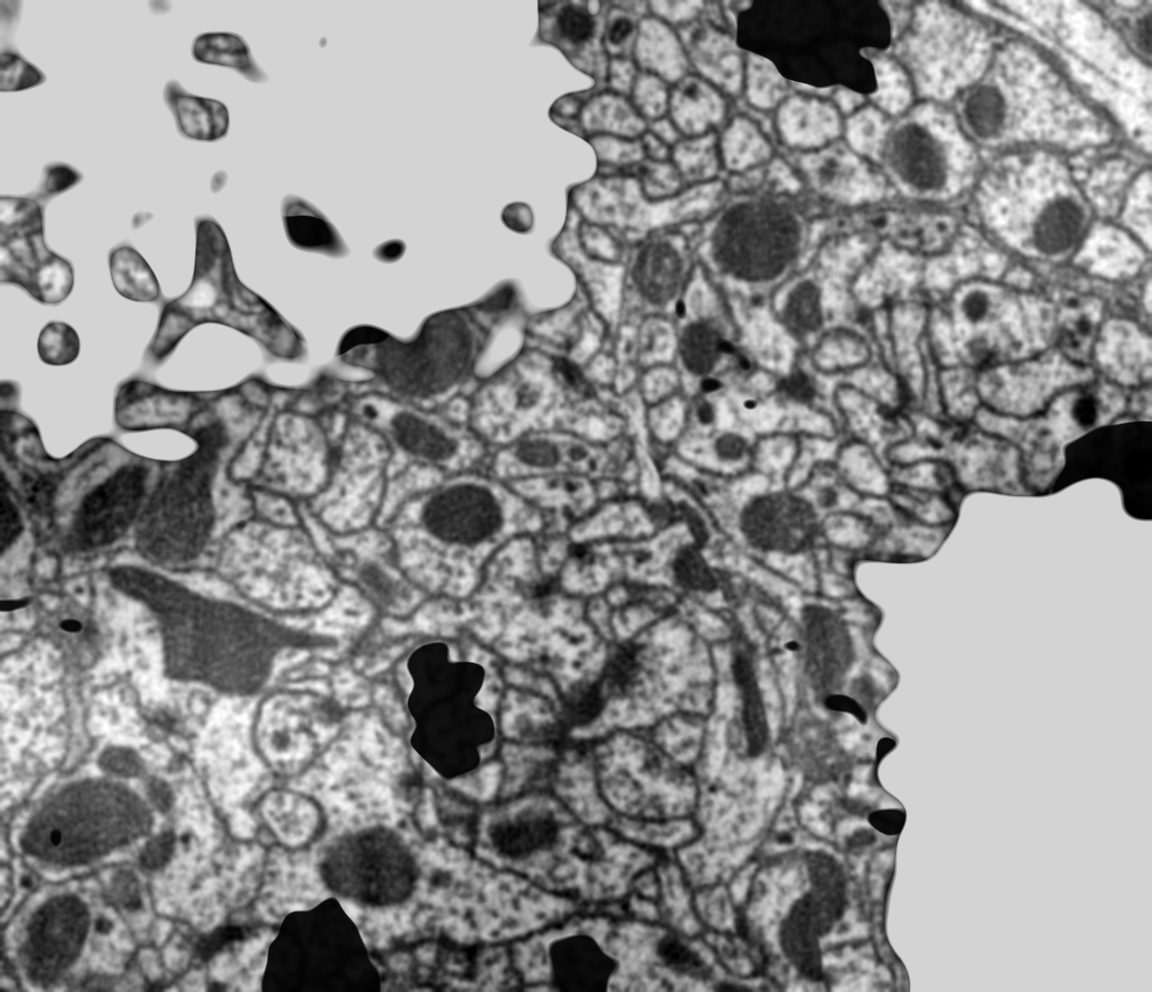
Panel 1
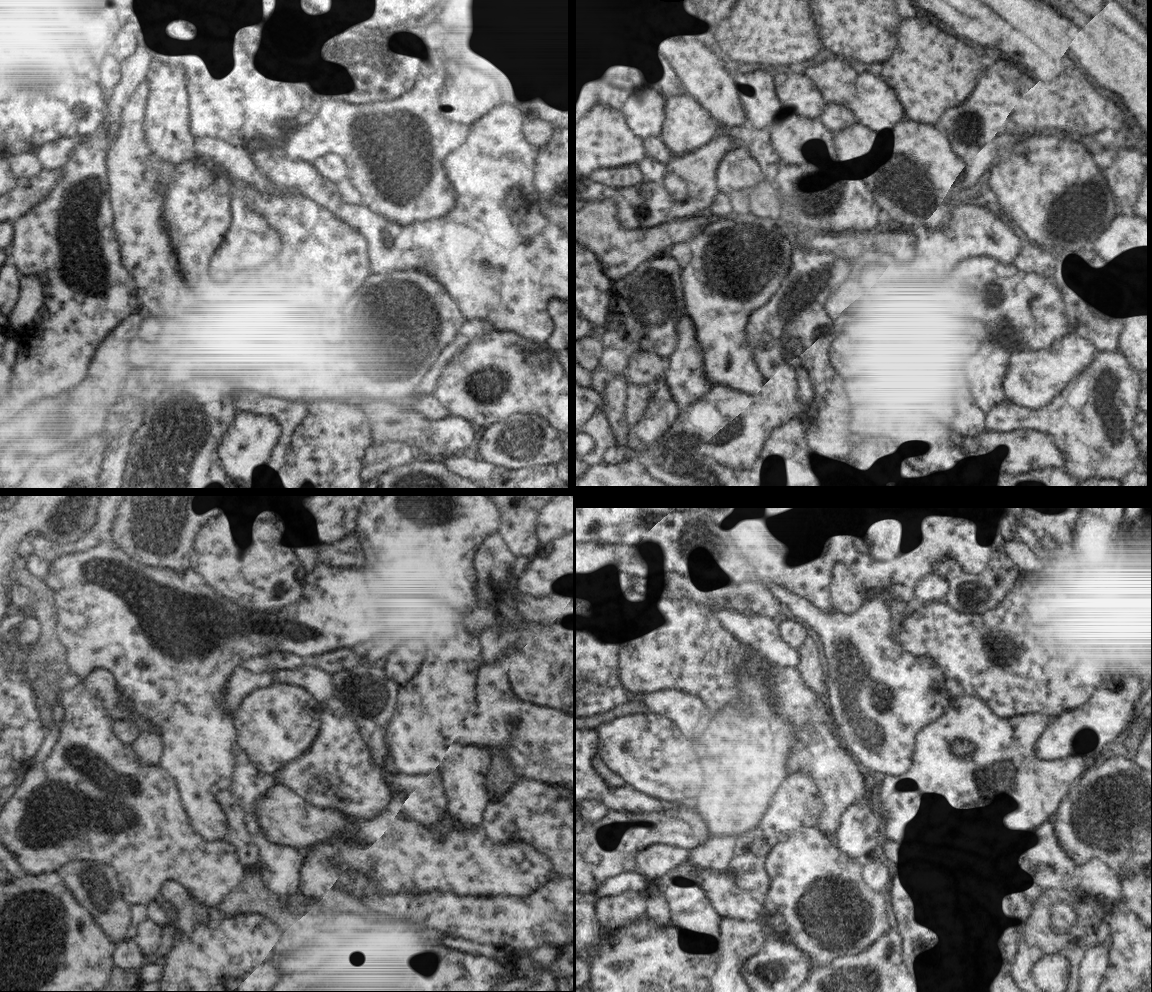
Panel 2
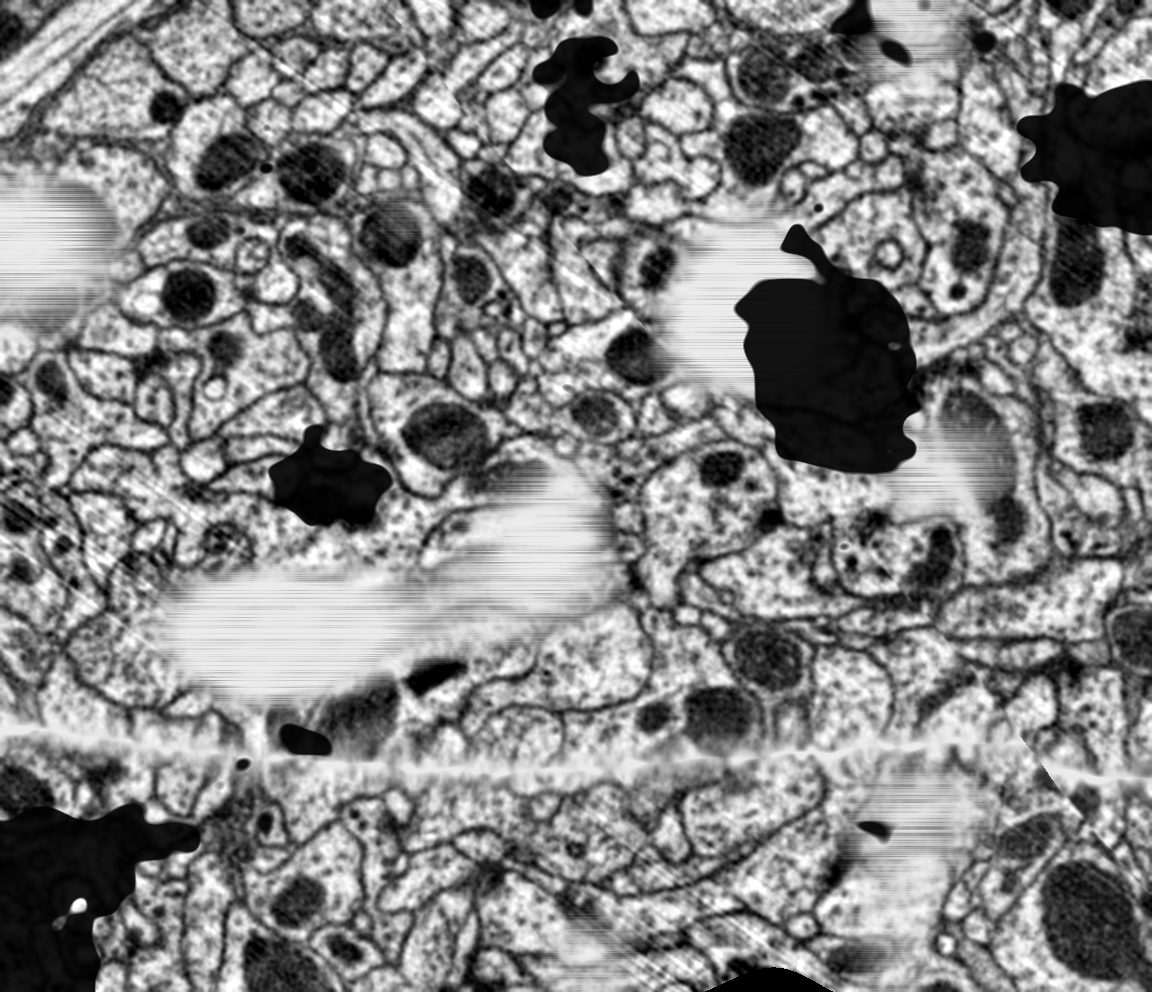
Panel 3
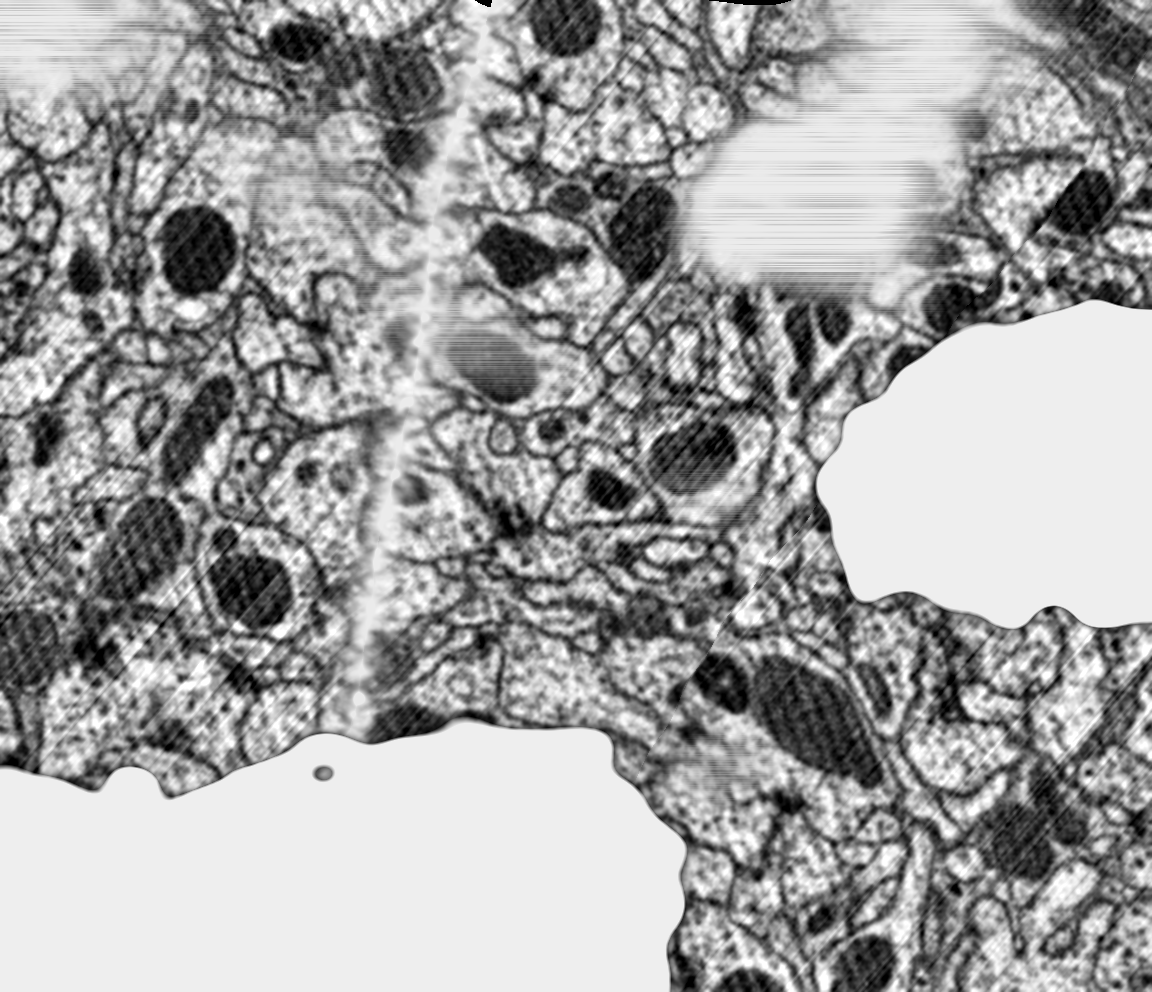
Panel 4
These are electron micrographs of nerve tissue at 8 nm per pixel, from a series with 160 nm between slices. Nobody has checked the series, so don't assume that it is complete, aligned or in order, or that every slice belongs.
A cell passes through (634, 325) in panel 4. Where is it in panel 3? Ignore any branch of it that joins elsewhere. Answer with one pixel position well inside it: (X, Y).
(510, 348)

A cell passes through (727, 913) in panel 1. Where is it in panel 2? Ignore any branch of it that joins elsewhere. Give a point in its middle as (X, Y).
(716, 853)

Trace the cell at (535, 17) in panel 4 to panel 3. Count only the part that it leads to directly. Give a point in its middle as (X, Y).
(603, 69)

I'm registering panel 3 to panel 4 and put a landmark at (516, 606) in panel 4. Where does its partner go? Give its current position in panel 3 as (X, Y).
(626, 588)

